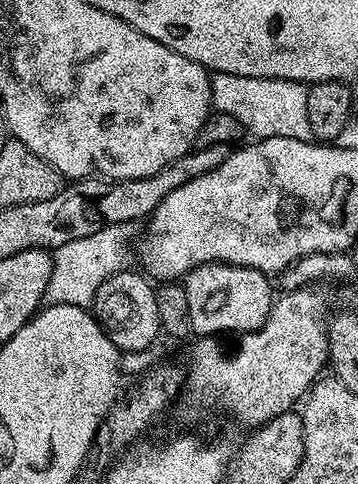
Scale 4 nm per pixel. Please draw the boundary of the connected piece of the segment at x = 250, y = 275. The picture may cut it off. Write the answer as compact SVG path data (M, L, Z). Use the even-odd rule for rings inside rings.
M208 262L196 266L183 279L187 305L191 308L192 333L197 336L225 336L230 332L234 335L250 334L252 330L263 328L275 301L273 286L269 282L272 282L270 275L246 266L226 266L224 262Z

